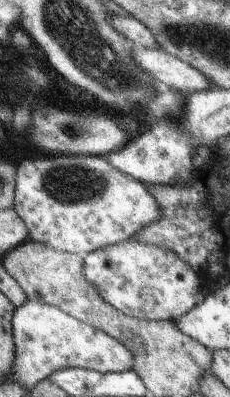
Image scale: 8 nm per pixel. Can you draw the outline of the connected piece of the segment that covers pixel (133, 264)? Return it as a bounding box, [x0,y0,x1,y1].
[85,240,212,321]

